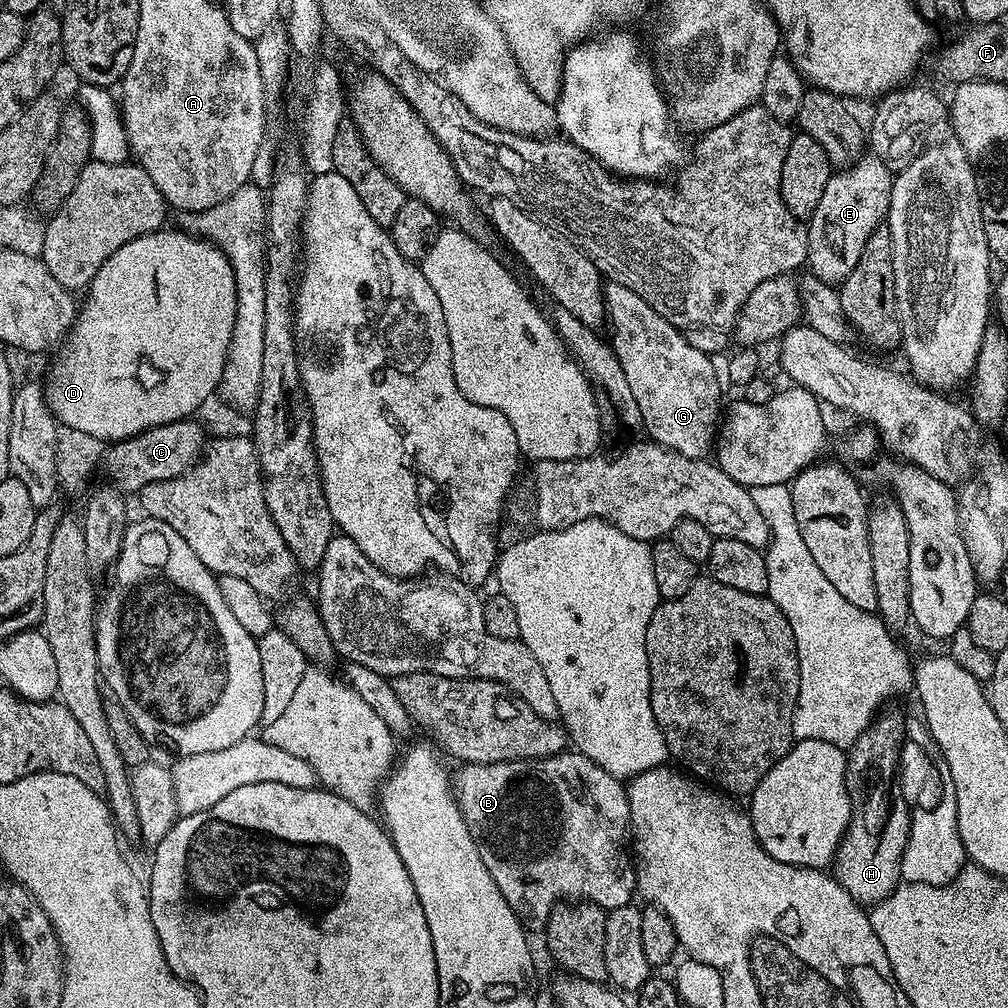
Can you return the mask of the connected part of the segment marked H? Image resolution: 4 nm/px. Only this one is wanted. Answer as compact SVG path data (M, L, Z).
M884 716L873 719L868 728L853 742L846 752L846 774L844 775L844 788L848 791L848 797L852 799L852 817L848 827L844 829L844 836L836 845L834 857L834 879L856 899L861 906L875 906L901 883L900 863L904 853L905 841L884 840L884 831L888 828L888 795L894 792L894 781L898 776L900 763L900 750L902 735L900 736L900 724L892 716Z

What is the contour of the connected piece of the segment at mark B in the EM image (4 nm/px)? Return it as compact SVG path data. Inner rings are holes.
M565 750L555 756L550 756L542 760L503 760L493 764L465 764L461 763L460 768L450 780L452 795L456 798L456 804L460 808L462 818L470 830L470 834L475 838L480 847L480 857L490 870L490 878L502 890L502 898L510 902L510 910L520 919L521 924L529 929L543 929L548 922L548 915L554 910L554 905L562 896L581 896L579 899L584 902L599 904L605 910L620 908L628 899L632 892L637 891L636 869L630 866L630 856L624 853L624 848L620 843L624 840L624 832L629 831L630 821L628 818L628 793L625 785L617 777L611 776L602 766L598 766L590 758L586 758L581 752L575 750Z

